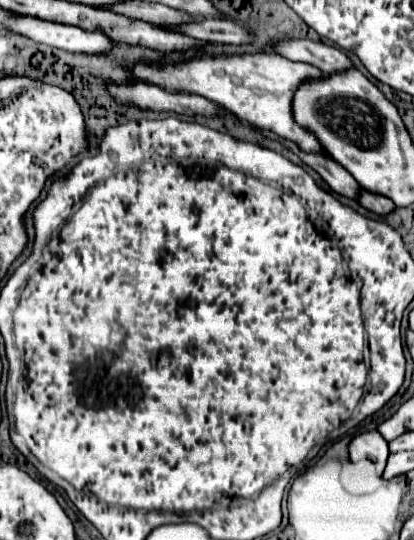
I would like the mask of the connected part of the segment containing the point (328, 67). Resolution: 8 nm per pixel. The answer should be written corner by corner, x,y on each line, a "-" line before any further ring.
285,40
277,44
277,54
289,58
289,60
301,60
307,64
313,64
321,68
327,76
341,74
353,68
353,62
337,48
327,46
323,42
311,42
311,40

